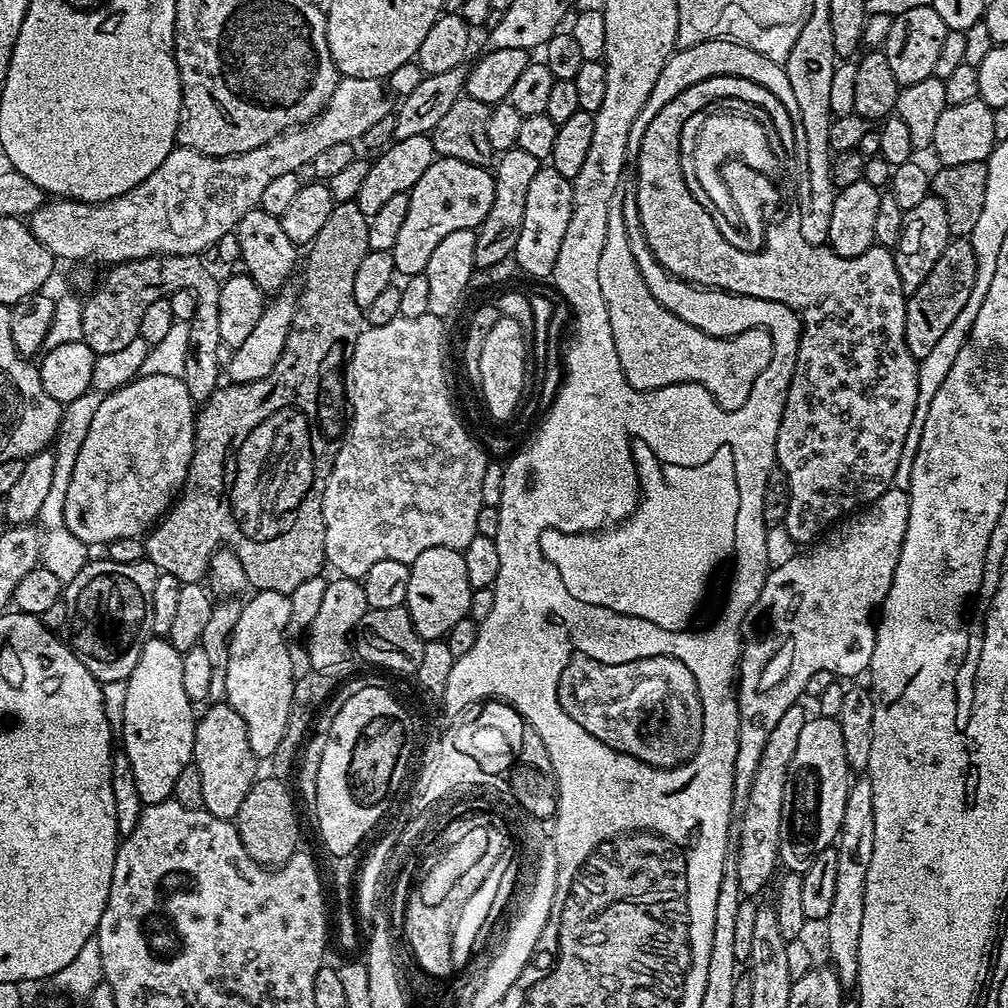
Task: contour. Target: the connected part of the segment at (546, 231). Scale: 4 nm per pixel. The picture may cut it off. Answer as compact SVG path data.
M542 166L530 181L530 191L526 194L526 218L522 218L522 238L518 238L514 253L514 260L520 263L526 275L551 277L554 262L558 262L558 249L562 246L566 226L570 226L573 206L572 181L562 178L558 170Z

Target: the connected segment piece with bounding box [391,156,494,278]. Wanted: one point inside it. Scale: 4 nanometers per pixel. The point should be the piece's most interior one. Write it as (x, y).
(453, 195)

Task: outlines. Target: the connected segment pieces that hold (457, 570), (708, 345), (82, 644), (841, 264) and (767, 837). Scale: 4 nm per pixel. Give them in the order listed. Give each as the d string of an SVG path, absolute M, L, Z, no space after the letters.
M434 546L430 550L422 550L418 558L410 566L410 590L406 590L406 607L414 622L414 630L425 640L442 640L447 637L454 625L462 622L470 610L470 598L474 589L470 586L470 578L466 578L466 562L464 553L458 548Z
M623 183L614 186L614 194L610 194L610 207L606 213L606 242L602 245L602 255L598 258L598 287L602 289L602 298L606 302L606 314L610 314L610 330L614 334L614 350L618 350L618 362L626 374L626 382L638 390L658 390L662 386L675 384L697 384L712 395L716 403L725 412L738 410L750 398L750 390L754 390L754 382L766 366L770 366L772 357L772 339L764 328L749 328L737 336L711 336L690 322L682 322L666 310L662 303L650 294L650 289L639 273L638 264L631 254L630 242L627 238L625 219L623 218L623 198L626 187Z
M92 558L82 566L82 570L78 570L78 574L74 574L72 580L67 581L62 592L68 632L66 643L101 685L119 685L127 681L134 666L138 666L142 646L150 636L157 575L157 568L147 558L138 562Z
M710 77L705 78L703 82L694 82L694 86L686 86L686 90L682 90L682 94L678 94L678 98L666 102L666 106L662 106L662 110L658 110L656 117L650 118L650 126L646 126L646 134L642 134L642 146L634 153L634 164L636 160L634 189L637 194L638 215L641 219L642 230L645 232L645 240L654 258L669 274L684 280L686 283L702 288L718 288L722 292L733 292L739 296L753 296L754 298L773 300L779 304L784 304L799 316L801 326L800 345L794 362L794 378L790 378L790 390L786 398L786 406L782 410L782 422L778 426L776 462L788 478L790 494L792 495L788 503L788 513L783 523L784 529L788 531L790 538L795 540L797 545L808 546L825 529L835 525L845 514L855 513L857 510L871 505L873 500L876 500L882 494L886 494L886 490L893 487L894 470L898 470L898 458L902 458L902 442L906 442L906 434L910 434L910 422L914 422L914 406L918 406L918 361L912 357L906 346L906 306L908 302L906 293L902 290L902 282L898 278L896 257L891 247L873 246L870 250L866 250L866 254L858 254L854 258L842 258L830 247L806 242L806 238L802 234L800 210L796 206L792 206L792 209L777 224L772 222L767 225L764 233L764 247L757 251L743 252L738 250L728 239L722 238L722 234L716 229L714 218L710 218L708 208L694 195L689 181L688 184L684 181L686 168L680 162L680 131L686 122L686 118L698 114L698 110L702 110L712 101L725 100L726 98L741 100L744 97L744 92L740 92L740 88L732 88L732 84L736 84L736 77Z
M798 702L782 714L781 720L774 726L766 746L762 749L762 758L758 761L758 770L754 770L754 782L750 782L750 794L743 801L744 813L738 816L740 837L734 840L734 855L738 866L738 886L745 897L759 897L759 892L773 883L780 864L780 823L784 809L784 795L790 762L794 758L794 749L798 747L798 738L802 726L809 720L809 713L804 713L803 703Z

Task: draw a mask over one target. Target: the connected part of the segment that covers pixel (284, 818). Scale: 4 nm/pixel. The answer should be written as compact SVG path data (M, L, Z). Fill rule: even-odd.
M275 778L257 779L250 786L242 807L235 818L236 829L242 838L242 846L254 862L265 866L279 866L288 861L301 847L300 816L296 813L296 800L285 781Z

